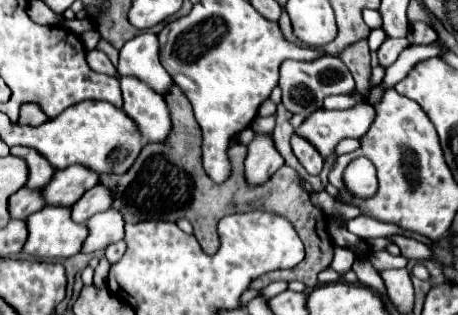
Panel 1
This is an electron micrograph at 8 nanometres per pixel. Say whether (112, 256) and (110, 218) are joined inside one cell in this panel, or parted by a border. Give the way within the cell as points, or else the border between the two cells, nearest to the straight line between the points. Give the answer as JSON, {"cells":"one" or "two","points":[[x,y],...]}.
{"cells":"two","points":[[103,253],[104,249],[107,248],[109,244],[124,240]]}

